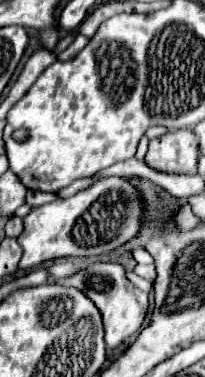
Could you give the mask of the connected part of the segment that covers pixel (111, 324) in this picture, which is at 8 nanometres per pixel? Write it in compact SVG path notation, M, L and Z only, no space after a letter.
M90 262L82 264L76 274L68 276L60 284L64 286L74 286L82 290L100 310L102 320L104 320L104 330L106 330L106 348L116 348L122 344L126 338L130 338L134 332L138 332L144 324L146 310L148 310L148 294L132 286L124 274L124 268L114 262Z

